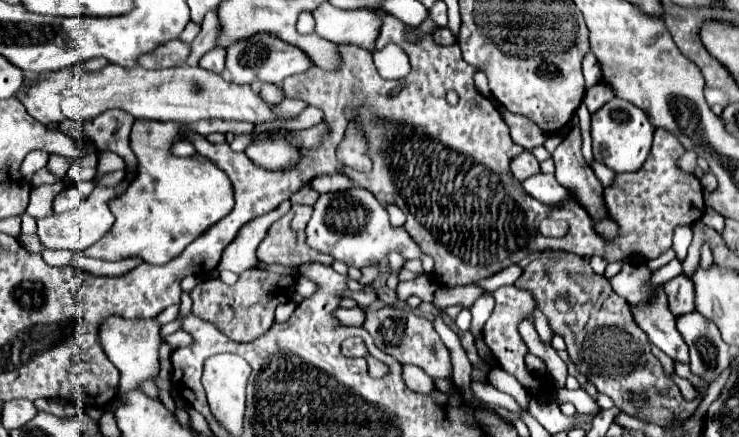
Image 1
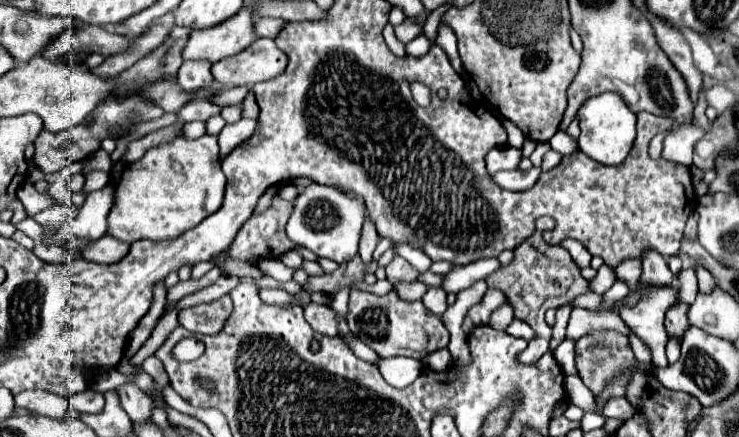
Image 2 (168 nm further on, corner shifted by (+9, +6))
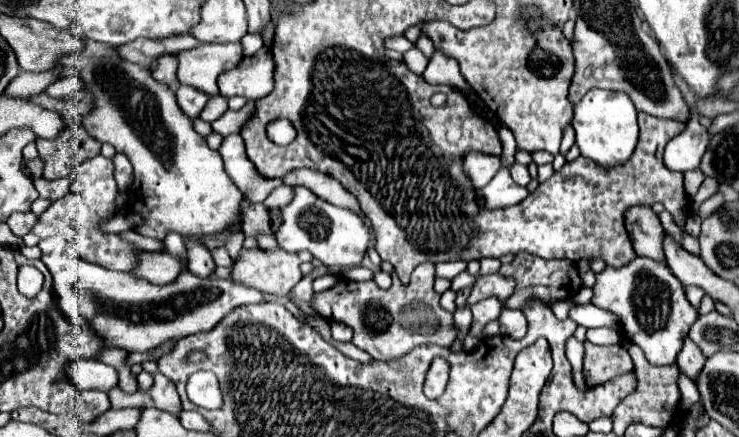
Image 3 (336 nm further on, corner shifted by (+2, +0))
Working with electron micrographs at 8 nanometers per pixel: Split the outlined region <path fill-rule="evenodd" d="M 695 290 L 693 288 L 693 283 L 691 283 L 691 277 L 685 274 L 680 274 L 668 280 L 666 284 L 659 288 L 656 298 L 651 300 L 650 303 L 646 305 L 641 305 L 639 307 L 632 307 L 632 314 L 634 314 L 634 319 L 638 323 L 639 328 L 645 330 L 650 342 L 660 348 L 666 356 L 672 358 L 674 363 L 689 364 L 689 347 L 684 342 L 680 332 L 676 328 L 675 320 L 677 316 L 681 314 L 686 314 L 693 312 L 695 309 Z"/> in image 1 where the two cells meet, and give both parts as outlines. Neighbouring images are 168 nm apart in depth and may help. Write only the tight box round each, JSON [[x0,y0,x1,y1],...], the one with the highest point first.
[[662,273,695,317],[629,286,689,364]]

